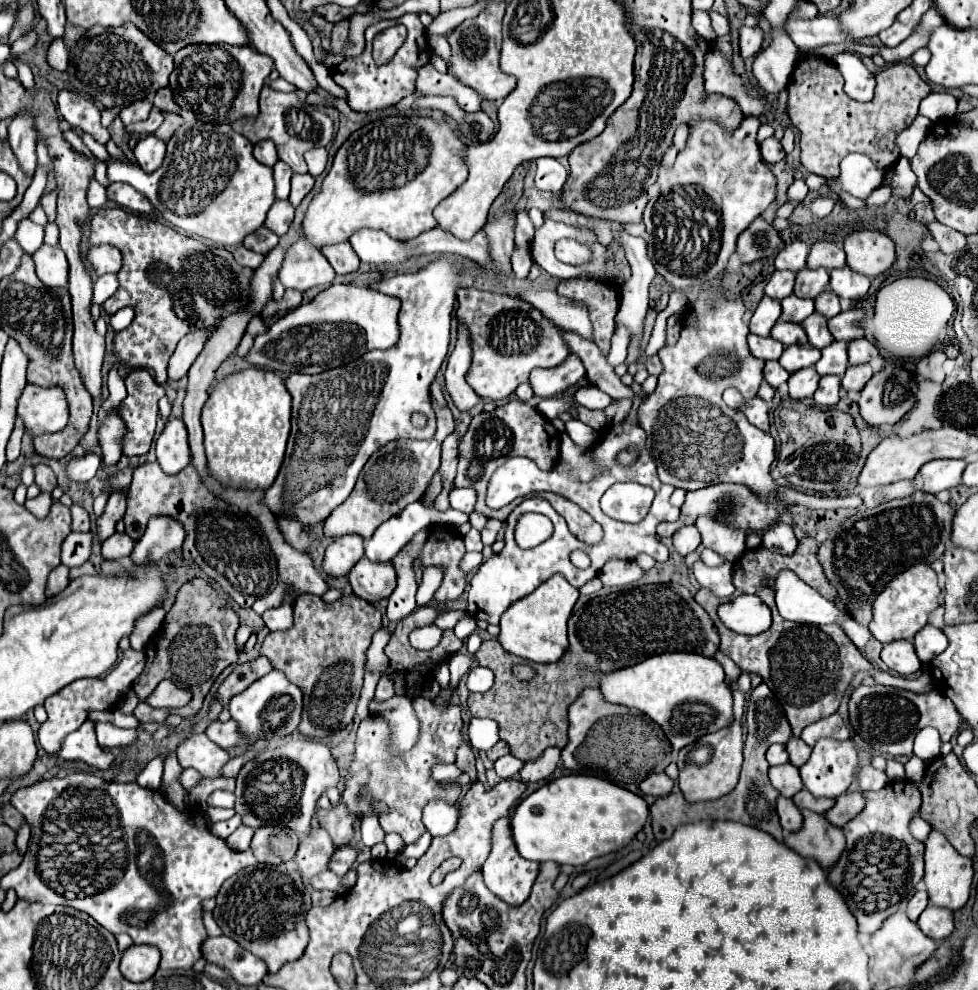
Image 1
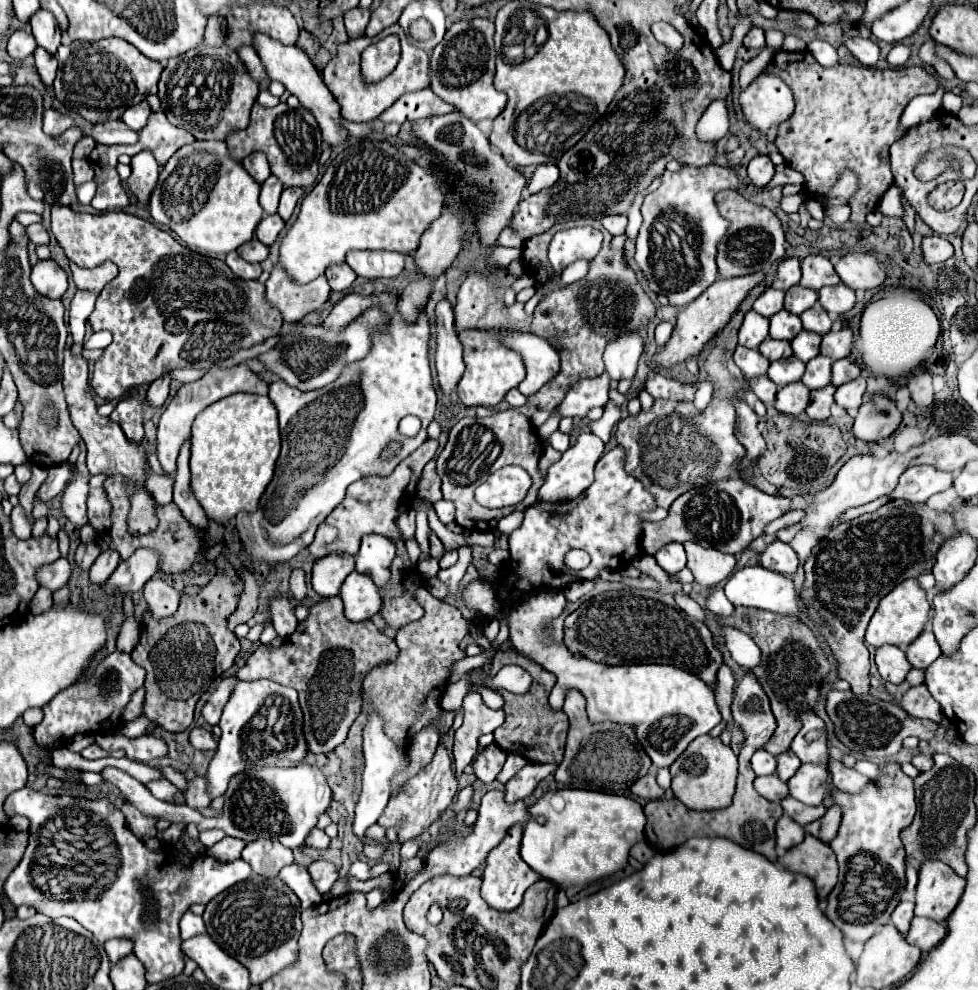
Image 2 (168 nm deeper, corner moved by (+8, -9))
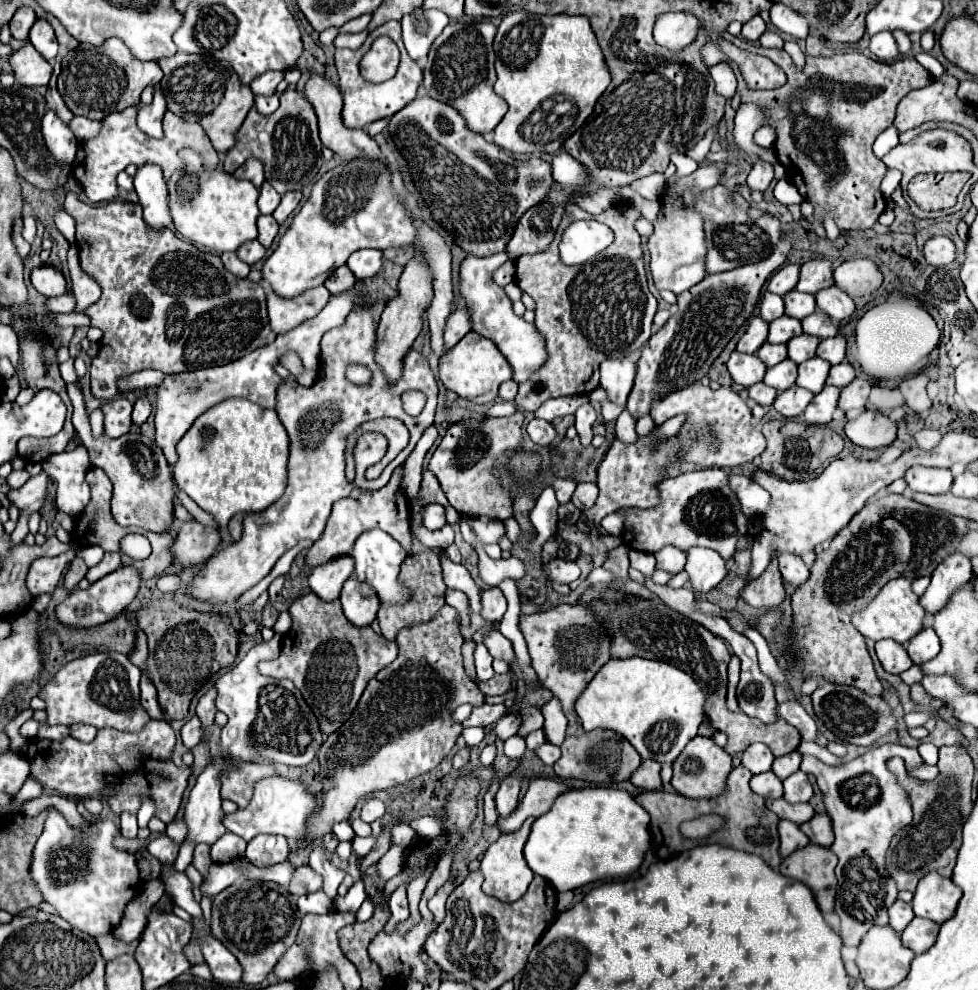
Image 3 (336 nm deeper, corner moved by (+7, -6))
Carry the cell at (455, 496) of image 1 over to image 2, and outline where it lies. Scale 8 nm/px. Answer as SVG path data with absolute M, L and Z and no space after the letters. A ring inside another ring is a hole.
M438 500L434 504L434 510L440 518L442 524L448 524L448 522L454 522L454 504L450 500Z

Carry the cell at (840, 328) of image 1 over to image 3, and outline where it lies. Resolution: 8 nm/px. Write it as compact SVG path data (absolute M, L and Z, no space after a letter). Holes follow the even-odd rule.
M835 335L829 339L823 339L817 347L817 355L825 361L829 361L831 365L837 365L845 359L845 337L843 335Z

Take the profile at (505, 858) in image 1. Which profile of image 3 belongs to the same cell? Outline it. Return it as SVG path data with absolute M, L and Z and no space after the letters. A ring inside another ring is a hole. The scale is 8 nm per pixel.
M527 819L519 831L513 831L509 835L501 835L493 845L489 845L489 849L485 851L483 859L481 859L481 873L485 877L483 881L483 891L499 901L517 901L519 897L523 897L523 893L527 891L531 879L533 879L533 871L529 869L525 857L523 857L523 845L529 837L529 829L531 823L535 819Z

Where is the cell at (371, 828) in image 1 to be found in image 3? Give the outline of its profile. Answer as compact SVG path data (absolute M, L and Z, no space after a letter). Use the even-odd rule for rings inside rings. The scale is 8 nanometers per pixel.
M371 797L371 799L365 801L365 805L363 805L363 809L361 809L361 819L363 819L365 823L373 823L375 819L379 819L379 817L383 817L383 815L385 815L385 803L383 803L381 799Z

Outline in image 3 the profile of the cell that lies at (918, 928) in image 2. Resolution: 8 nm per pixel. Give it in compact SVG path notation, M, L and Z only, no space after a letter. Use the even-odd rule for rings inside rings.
M915 917L909 923L909 927L901 933L901 939L903 939L903 945L913 949L915 953L925 953L935 945L937 935L939 935L939 925L935 921Z

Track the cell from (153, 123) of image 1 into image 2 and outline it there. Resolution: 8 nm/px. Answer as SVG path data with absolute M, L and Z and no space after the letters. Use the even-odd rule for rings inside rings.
M114 120L114 122L104 122L104 124L96 124L90 132L90 136L98 142L98 144L134 144L138 140L138 134L130 128L126 128L126 124L122 120Z

